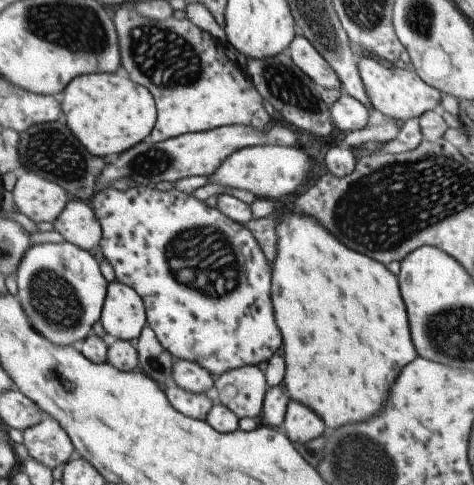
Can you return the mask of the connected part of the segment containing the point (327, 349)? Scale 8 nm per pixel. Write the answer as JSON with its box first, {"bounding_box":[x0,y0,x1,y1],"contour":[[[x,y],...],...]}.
{"bounding_box":[270,208,417,429],"contour":[[[286,208],[274,230],[276,251],[273,262],[270,262],[271,300],[275,324],[283,338],[285,362],[281,385],[289,399],[311,409],[327,429],[345,422],[367,420],[379,412],[387,396],[385,392],[399,370],[417,356],[411,346],[397,277],[386,265],[342,245],[336,236],[309,215],[289,212]]]}

